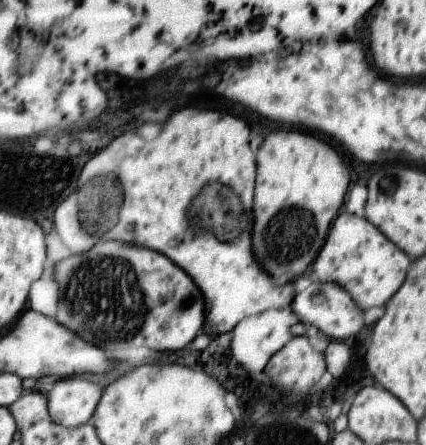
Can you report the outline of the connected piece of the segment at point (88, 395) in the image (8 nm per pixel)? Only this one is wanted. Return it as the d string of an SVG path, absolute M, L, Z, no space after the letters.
M83 377L59 379L47 393L51 419L74 428L93 421L104 388Z

